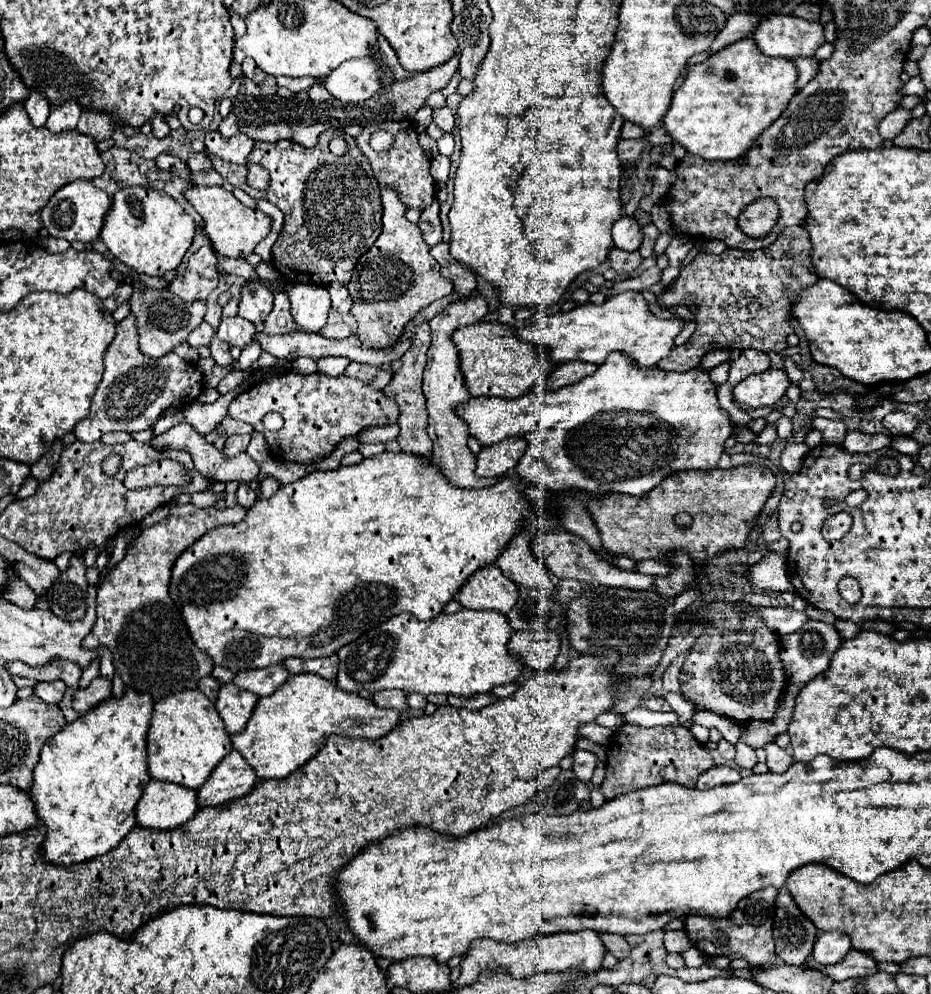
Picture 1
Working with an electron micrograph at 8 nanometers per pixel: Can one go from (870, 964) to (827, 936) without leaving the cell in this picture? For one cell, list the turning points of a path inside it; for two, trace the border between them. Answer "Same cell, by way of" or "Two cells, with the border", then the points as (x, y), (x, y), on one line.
Two cells, with the border (811, 956), (822, 965), (833, 965), (839, 963), (842, 959), (844, 959), (844, 957), (851, 951), (851, 949)

